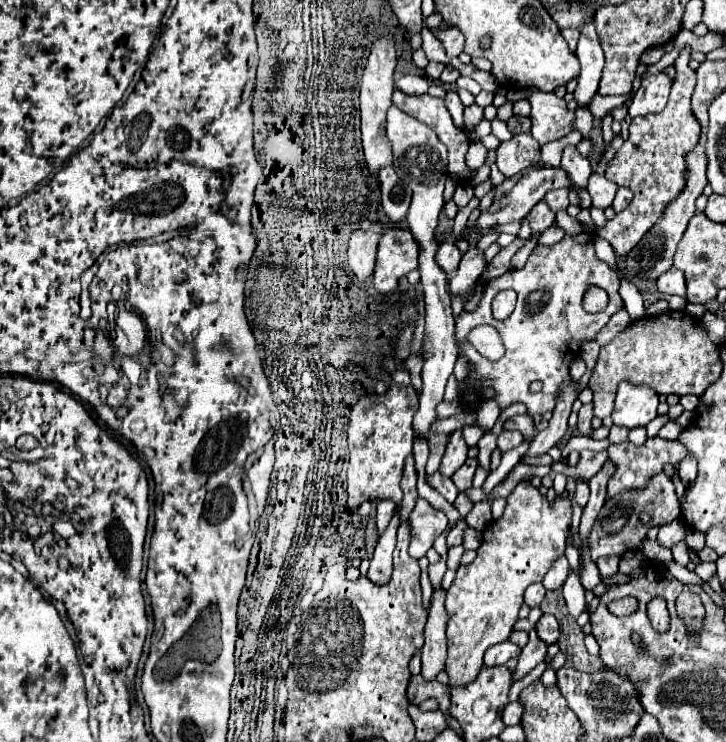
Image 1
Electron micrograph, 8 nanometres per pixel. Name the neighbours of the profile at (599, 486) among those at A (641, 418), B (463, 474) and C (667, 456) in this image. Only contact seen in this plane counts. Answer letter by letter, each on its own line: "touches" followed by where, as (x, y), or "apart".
A: apart
B: apart
C: touches (610, 477)

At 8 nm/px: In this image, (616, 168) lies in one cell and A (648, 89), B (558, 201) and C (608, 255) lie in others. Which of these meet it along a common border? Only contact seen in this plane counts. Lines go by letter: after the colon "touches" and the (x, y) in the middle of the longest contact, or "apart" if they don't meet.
A: touches (662, 109)
B: apart
C: touches (608, 242)

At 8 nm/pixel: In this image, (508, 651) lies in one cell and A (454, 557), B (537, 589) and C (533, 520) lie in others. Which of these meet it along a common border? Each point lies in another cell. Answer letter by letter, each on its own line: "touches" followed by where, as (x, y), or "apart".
A: apart
B: apart
C: touches (490, 647)

